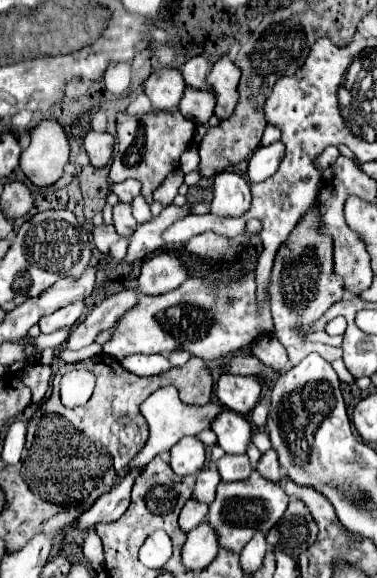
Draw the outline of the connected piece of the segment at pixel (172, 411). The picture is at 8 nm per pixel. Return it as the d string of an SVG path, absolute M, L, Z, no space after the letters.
M166 386L166 388L160 388L156 390L154 394L150 394L142 406L140 406L140 412L142 416L146 418L148 426L150 426L150 438L148 438L148 444L144 444L144 448L136 454L136 458L126 466L126 470L118 476L118 482L122 480L124 474L132 472L132 470L144 470L146 464L156 458L156 456L166 456L170 452L170 448L182 438L182 436L196 436L200 430L208 428L208 420L212 420L222 408L218 404L204 404L204 406L188 406L184 402L180 402L178 398L178 390L174 386Z

